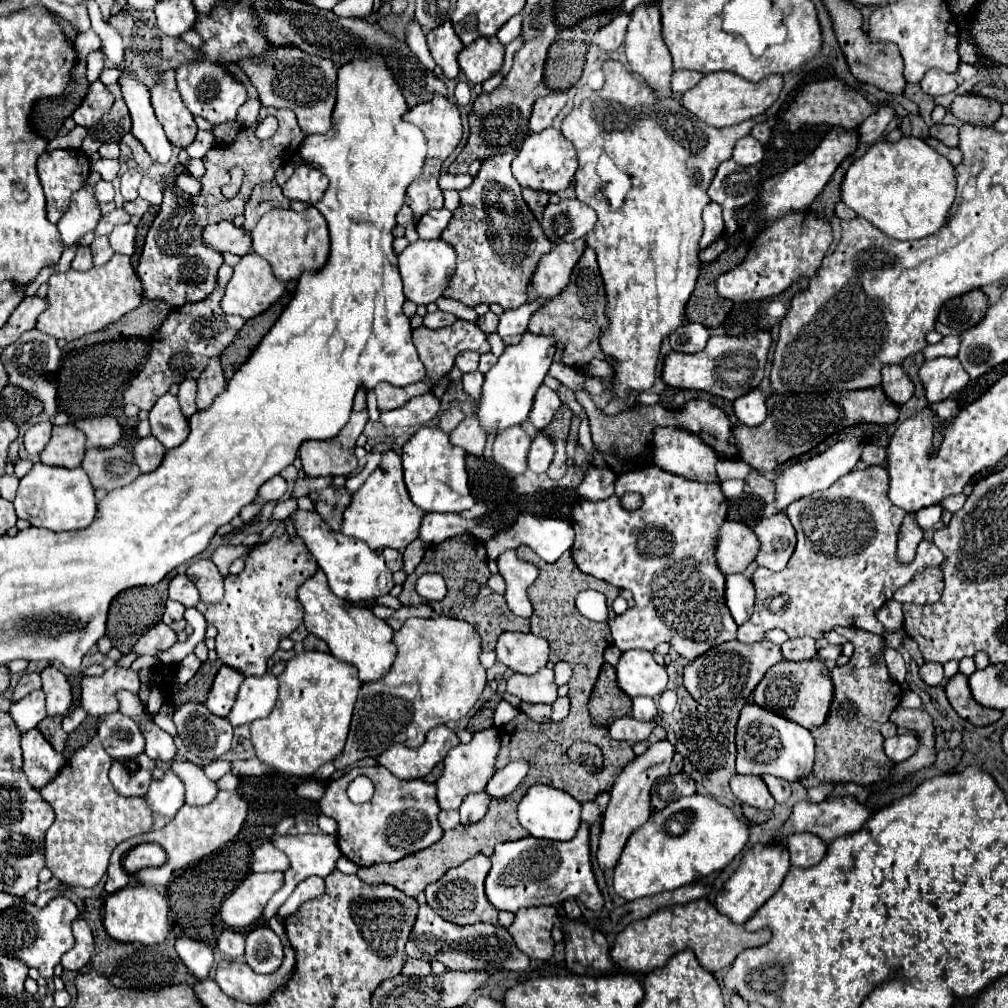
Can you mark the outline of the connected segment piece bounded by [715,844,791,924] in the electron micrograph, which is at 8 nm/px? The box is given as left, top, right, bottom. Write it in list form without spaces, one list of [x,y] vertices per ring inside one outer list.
[[[755,844],[751,850],[747,850],[743,854],[741,866],[717,892],[715,908],[721,914],[729,916],[729,920],[733,920],[733,924],[745,924],[779,890],[789,866],[791,866],[789,852],[785,846],[781,846],[781,844]]]

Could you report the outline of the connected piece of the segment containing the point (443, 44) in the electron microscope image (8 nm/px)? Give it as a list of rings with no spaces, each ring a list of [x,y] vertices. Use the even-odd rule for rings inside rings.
[[[447,20],[439,28],[433,28],[433,32],[427,34],[427,42],[429,42],[429,50],[431,50],[431,56],[435,58],[437,66],[443,68],[443,74],[447,78],[455,80],[459,76],[457,54],[461,52],[463,42],[455,34],[451,22]]]

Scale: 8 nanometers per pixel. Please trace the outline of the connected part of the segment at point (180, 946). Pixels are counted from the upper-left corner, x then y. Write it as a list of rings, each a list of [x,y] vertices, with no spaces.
[[[177,938],[175,950],[195,980],[201,982],[209,976],[213,966],[213,950],[207,944],[189,938]]]

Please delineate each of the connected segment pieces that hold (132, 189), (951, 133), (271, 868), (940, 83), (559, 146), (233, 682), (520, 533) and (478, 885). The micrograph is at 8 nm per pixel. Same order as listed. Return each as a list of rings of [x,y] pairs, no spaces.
[[[129,168],[121,176],[121,194],[125,200],[135,200],[137,198],[137,188],[141,182],[141,172],[137,168]]]
[[[929,130],[929,134],[937,140],[941,140],[945,146],[957,146],[959,144],[959,130]]]
[[[263,844],[255,852],[253,870],[255,872],[275,872],[275,870],[285,872],[285,870],[289,870],[289,858],[281,850],[273,848],[271,844]]]
[[[933,68],[923,76],[921,88],[929,96],[943,96],[957,88],[957,80],[955,80],[955,74],[947,74],[947,72]]]
[[[545,128],[543,132],[529,134],[521,144],[519,154],[513,160],[513,176],[523,188],[543,190],[543,192],[559,192],[573,182],[577,172],[577,154],[573,144],[557,130]]]
[[[221,666],[215,676],[215,682],[211,686],[209,698],[205,700],[207,708],[217,716],[227,716],[235,704],[235,696],[239,692],[239,686],[243,680],[245,678],[241,676],[241,672]]]
[[[523,514],[517,518],[515,526],[509,528],[507,532],[499,532],[497,536],[493,536],[489,542],[485,542],[485,550],[487,550],[487,558],[489,560],[497,560],[501,552],[505,550],[515,550],[521,544],[527,544],[540,558],[543,558],[547,563],[554,563],[559,560],[559,556],[567,550],[571,550],[573,546],[573,538],[575,532],[571,528],[571,524],[567,520],[561,518],[551,518],[551,520],[541,520],[537,516],[531,514]]]
[[[477,854],[463,862],[457,868],[451,868],[445,872],[445,876],[425,888],[425,898],[427,904],[447,922],[467,926],[467,924],[477,924],[477,922],[489,922],[497,924],[497,910],[493,904],[489,904],[489,898],[485,896],[485,876],[489,874],[491,860],[483,854]]]

